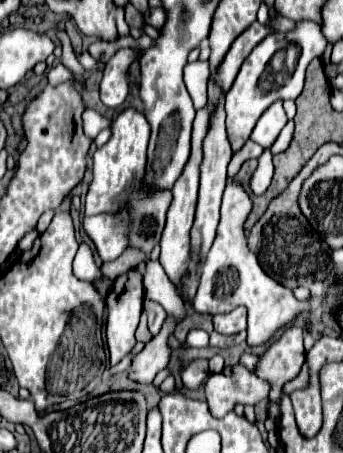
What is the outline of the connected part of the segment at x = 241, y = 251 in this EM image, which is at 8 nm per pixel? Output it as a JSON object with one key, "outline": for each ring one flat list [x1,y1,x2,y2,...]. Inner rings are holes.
{"outline":[[228,179,222,196,220,225,216,231,216,239,202,265,202,277,194,297,194,309,198,313,216,315,216,309,234,309,238,305,244,305,248,309,248,339,246,341,248,345,264,345,280,327,290,325,296,315,320,308,326,302,327,294,298,301,294,299,290,289,272,281,272,277,268,277,262,271,256,255,248,249,246,235,244,235,244,221,250,209,252,209,252,201,248,191,240,187,238,183,234,183,234,179]]}

